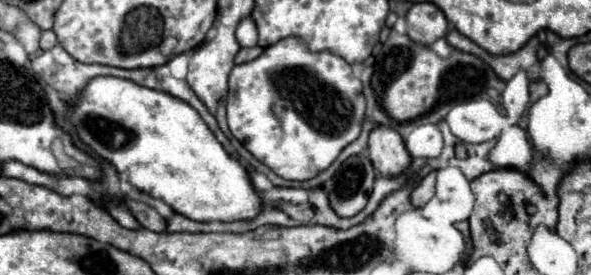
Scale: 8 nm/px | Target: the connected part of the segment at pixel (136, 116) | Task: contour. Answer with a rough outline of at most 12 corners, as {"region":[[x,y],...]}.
{"region":[[119,77],[71,103],[87,147],[195,221],[253,219],[191,105]]}

